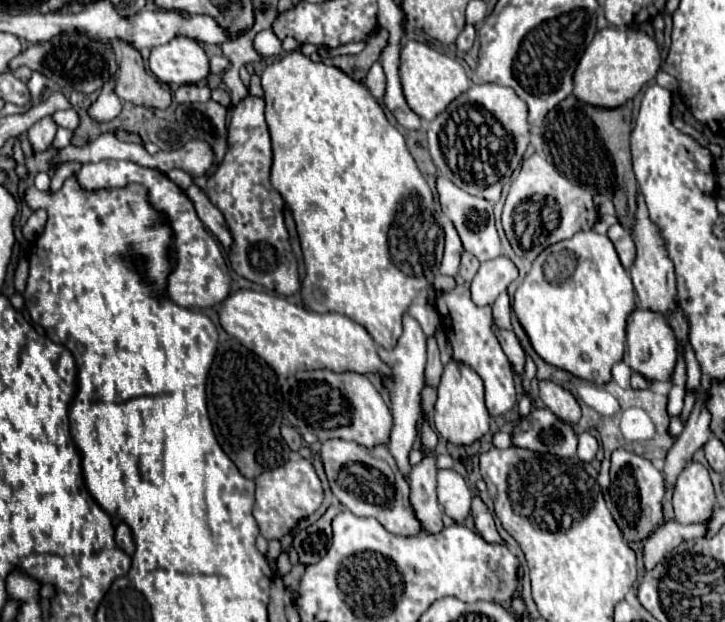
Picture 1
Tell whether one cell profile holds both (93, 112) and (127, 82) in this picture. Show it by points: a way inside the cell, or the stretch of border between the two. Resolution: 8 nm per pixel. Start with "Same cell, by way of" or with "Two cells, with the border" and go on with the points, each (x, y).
Two cells, with the border (116, 80), (115, 87), (113, 87), (112, 92), (122, 102)

